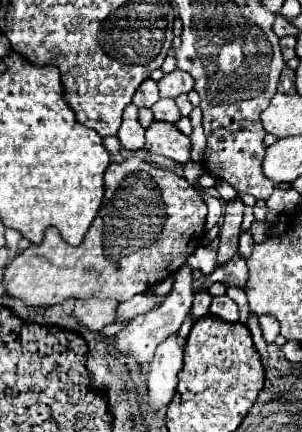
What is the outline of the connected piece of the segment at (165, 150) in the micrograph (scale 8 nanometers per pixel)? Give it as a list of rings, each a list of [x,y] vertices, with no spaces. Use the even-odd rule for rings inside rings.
[[[153,122],[145,130],[145,148],[153,154],[167,156],[179,164],[191,160],[191,142],[185,134],[181,134],[175,124],[169,122]]]

